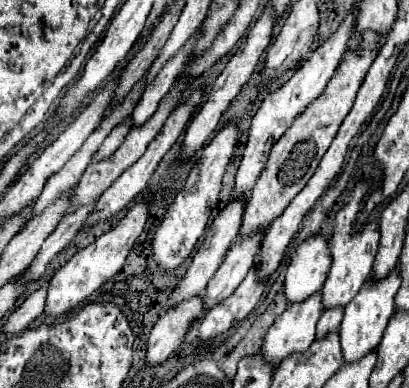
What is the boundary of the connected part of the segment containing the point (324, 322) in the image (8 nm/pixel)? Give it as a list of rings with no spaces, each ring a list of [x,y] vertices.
[[[328,308],[328,312],[322,312],[318,320],[318,328],[316,328],[316,338],[322,338],[328,332],[338,330],[342,322],[342,314],[344,314],[344,308]]]

